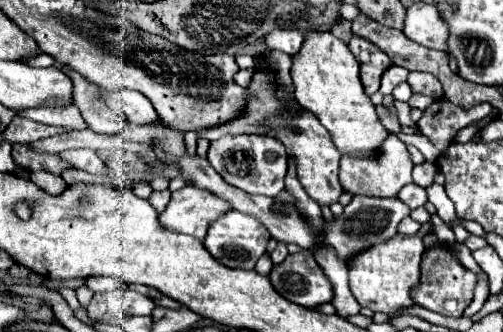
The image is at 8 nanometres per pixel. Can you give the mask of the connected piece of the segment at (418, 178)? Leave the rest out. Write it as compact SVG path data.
M424 161L420 165L414 165L414 171L412 171L414 183L420 185L420 187L428 187L430 183L434 183L436 171L438 171L438 167L434 163L430 163L430 161Z

